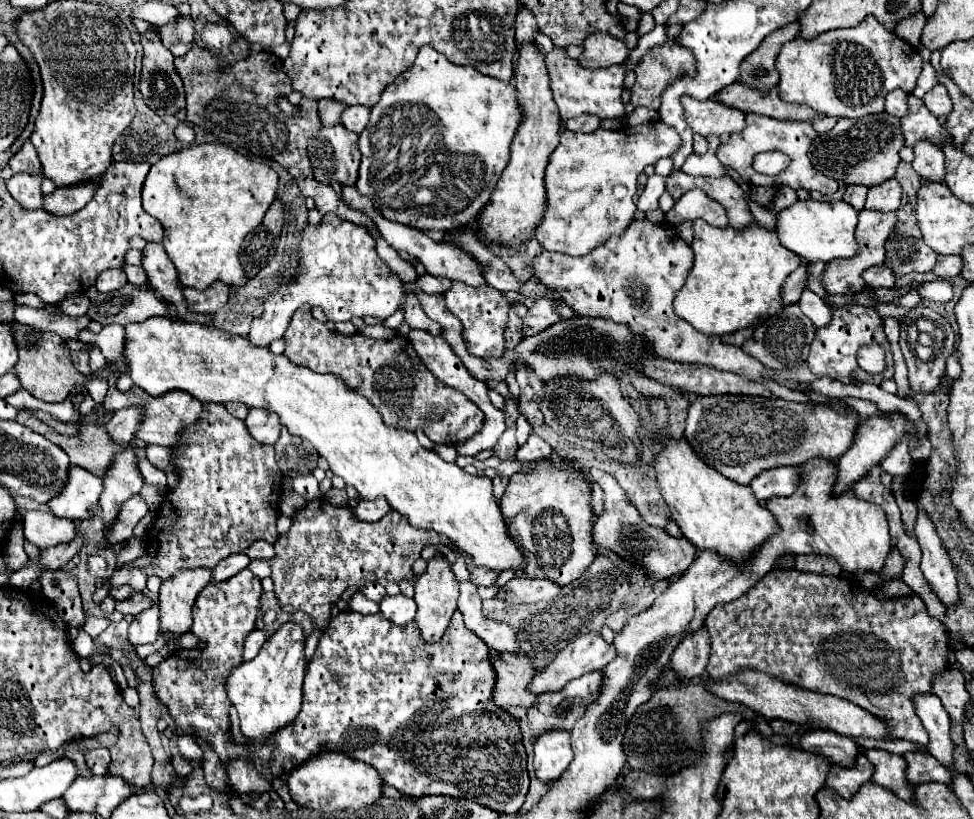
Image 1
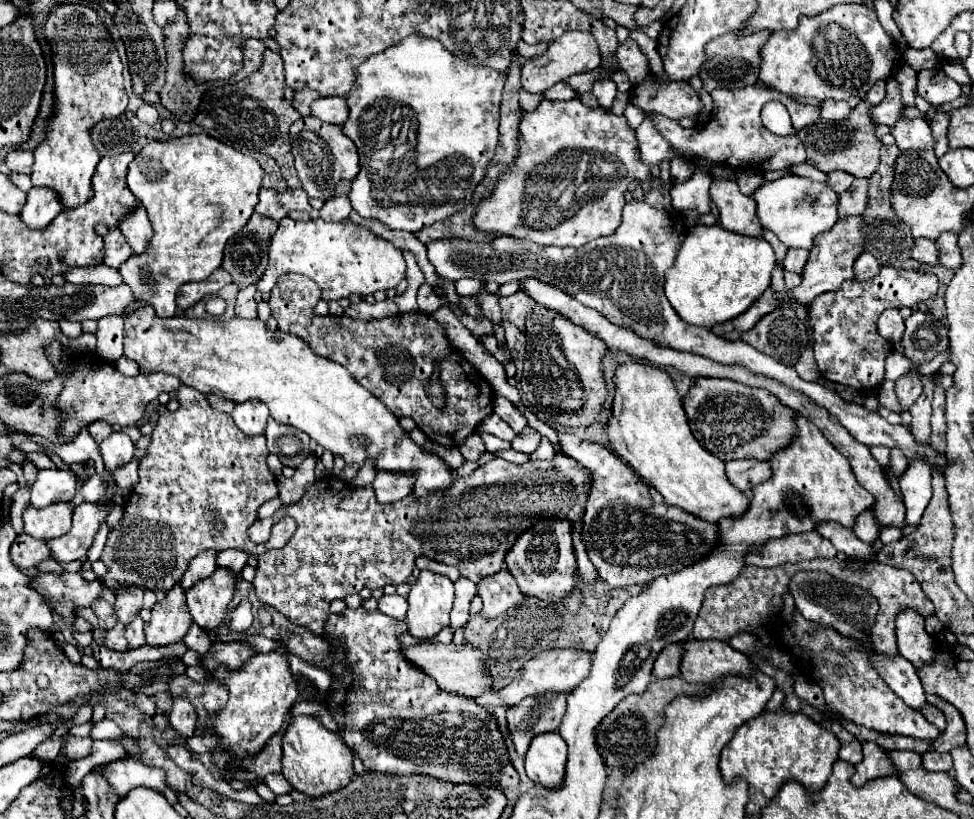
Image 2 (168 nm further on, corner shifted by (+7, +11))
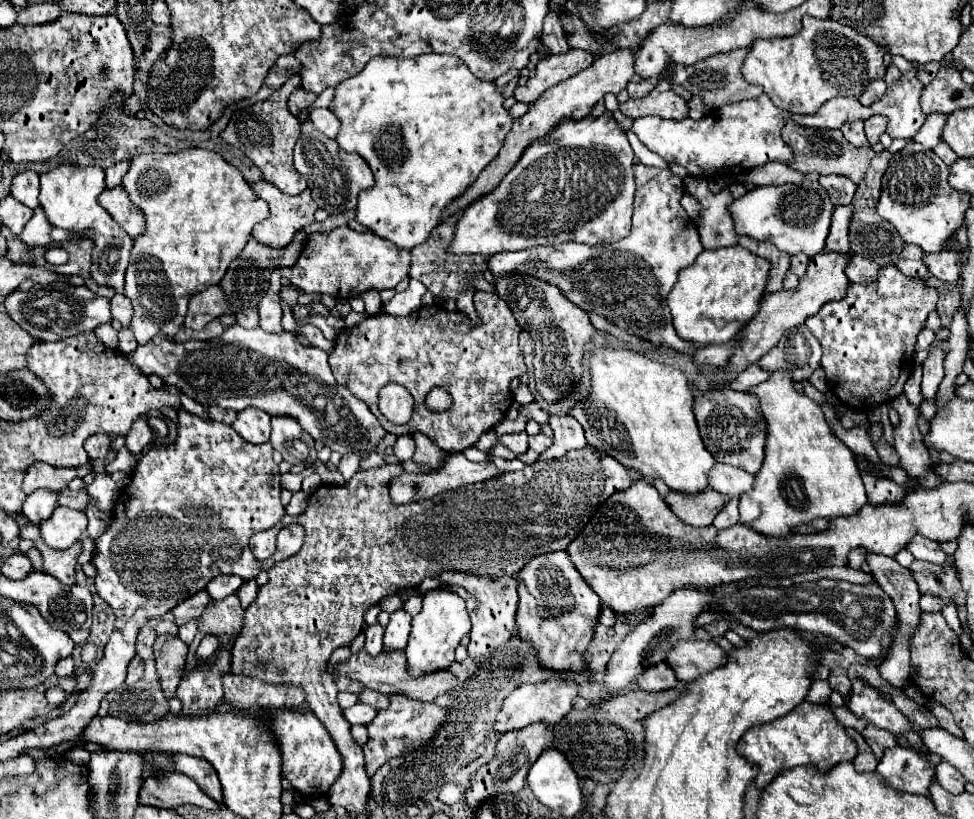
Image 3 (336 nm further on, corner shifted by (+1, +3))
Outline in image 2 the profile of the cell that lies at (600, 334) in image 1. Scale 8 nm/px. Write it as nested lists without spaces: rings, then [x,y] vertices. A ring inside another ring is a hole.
[[[423,282],[417,290],[417,304],[419,304],[419,310],[423,310],[425,314],[431,314],[437,308],[447,306],[447,300],[443,296],[439,296],[435,290],[431,290],[431,284]]]

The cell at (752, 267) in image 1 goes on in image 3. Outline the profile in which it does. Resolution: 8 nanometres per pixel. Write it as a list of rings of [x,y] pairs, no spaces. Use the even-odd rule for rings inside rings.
[[[737,246],[703,250],[697,260],[679,272],[679,280],[667,296],[673,326],[679,338],[695,344],[725,344],[757,314],[761,296],[765,294],[765,280],[769,278],[769,262],[753,256],[749,250]]]

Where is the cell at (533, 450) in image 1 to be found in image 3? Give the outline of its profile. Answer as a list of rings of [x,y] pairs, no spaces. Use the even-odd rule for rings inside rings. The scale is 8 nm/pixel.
[[[535,434],[535,436],[529,436],[529,448],[535,450],[535,452],[545,452],[549,446],[553,444],[553,438],[545,436],[545,434]]]

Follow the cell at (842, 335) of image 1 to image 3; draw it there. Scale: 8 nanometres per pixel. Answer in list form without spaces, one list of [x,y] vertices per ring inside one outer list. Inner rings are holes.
[[[893,264],[881,266],[879,276],[871,284],[853,284],[849,282],[847,294],[843,300],[827,302],[815,316],[807,318],[807,328],[821,342],[823,358],[821,366],[827,374],[827,388],[833,392],[845,406],[871,412],[879,404],[893,400],[903,394],[903,386],[907,378],[913,374],[913,356],[915,342],[919,332],[925,328],[925,318],[937,306],[937,290],[927,286],[919,278],[907,278]]]

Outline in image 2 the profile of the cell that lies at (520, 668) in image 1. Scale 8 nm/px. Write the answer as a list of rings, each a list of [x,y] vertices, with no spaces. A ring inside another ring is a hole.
[[[453,642],[451,644],[419,644],[419,646],[403,648],[403,654],[407,660],[411,660],[423,672],[435,678],[437,686],[445,692],[477,698],[489,692],[491,684],[495,684],[495,678],[491,676],[491,670],[487,666],[487,660],[483,658],[483,652],[471,644],[453,644]]]

